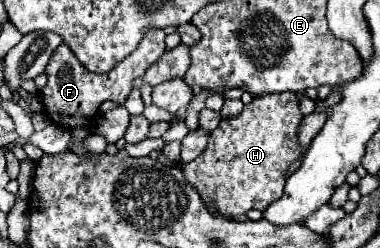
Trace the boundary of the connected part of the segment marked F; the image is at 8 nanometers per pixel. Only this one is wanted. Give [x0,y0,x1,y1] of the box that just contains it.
[39,29,165,131]

